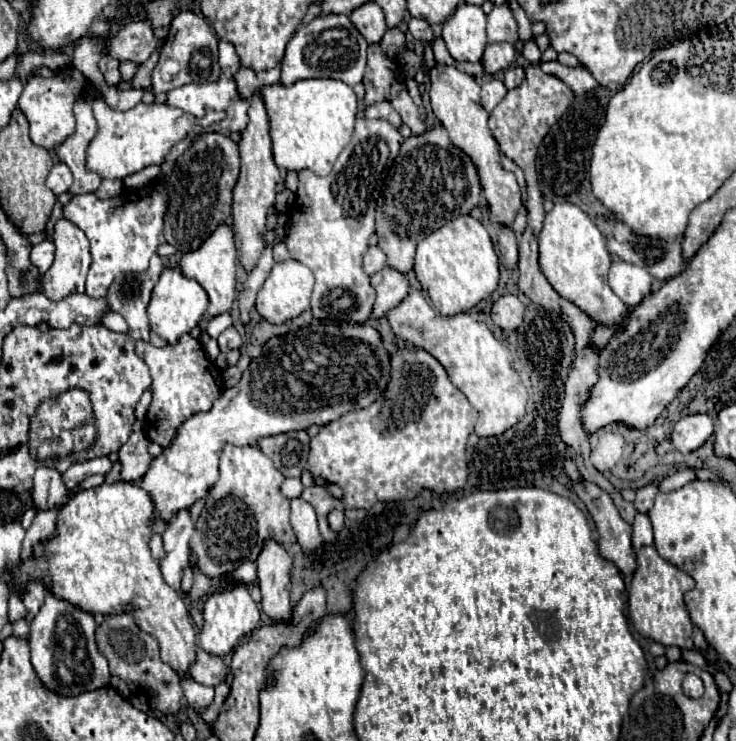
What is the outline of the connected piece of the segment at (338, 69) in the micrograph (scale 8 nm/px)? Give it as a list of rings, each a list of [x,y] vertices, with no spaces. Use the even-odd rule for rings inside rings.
[[[327,15],[315,17],[311,23],[297,29],[285,49],[281,63],[281,83],[291,85],[299,79],[329,77],[339,79],[347,85],[357,85],[363,81],[367,67],[367,41],[355,29],[347,15]]]

